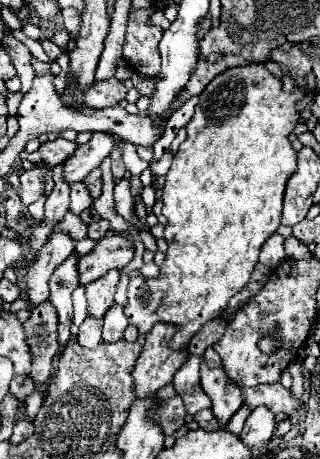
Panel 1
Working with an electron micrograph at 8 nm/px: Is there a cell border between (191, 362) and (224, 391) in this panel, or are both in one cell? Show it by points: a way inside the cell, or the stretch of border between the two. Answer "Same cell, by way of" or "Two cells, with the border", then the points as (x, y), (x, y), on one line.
Two cells, with the border (202, 357), (199, 383), (202, 385), (202, 390), (206, 393), (206, 396), (208, 396), (208, 398), (210, 398), (211, 400), (211, 409)

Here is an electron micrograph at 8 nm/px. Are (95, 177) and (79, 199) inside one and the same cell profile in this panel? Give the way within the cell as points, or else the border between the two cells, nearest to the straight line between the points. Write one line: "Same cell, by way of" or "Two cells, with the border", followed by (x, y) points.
Two cells, with the border (82, 182), (82, 184), (86, 186), (86, 190), (88, 190), (88, 194), (90, 194), (93, 201)

